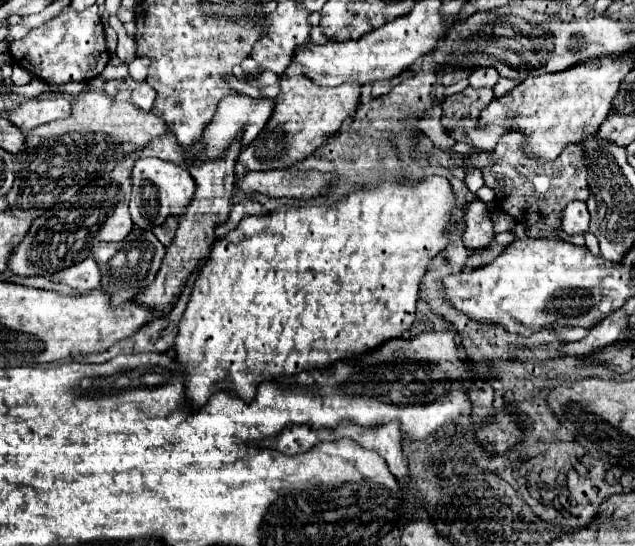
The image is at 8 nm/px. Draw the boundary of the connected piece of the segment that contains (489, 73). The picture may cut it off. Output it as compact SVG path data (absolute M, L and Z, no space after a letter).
M478 68L469 75L469 84L473 88L493 88L499 80L495 68Z

